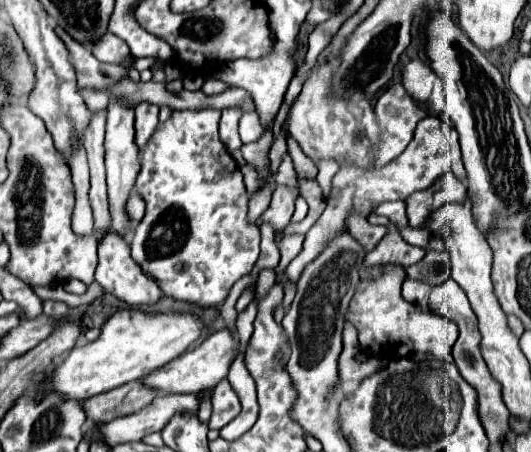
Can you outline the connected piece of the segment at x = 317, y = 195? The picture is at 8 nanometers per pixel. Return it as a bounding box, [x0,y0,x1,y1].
[285,180,327,236]

